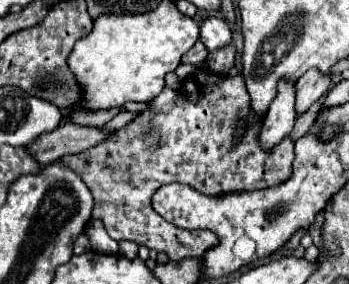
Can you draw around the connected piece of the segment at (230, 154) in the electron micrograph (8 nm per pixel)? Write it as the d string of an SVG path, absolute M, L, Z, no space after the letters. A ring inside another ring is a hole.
M198 69L184 81L182 93L164 87L146 111L108 137L106 143L102 141L84 153L60 157L60 163L80 175L92 191L92 217L104 221L112 239L126 239L162 251L170 261L202 257L202 253L218 245L218 235L214 231L186 231L164 221L150 205L158 185L186 183L204 195L258 191L284 183L292 175L294 161L294 143L290 137L284 137L270 151L262 149L258 135L264 117L252 111L242 75L226 77ZM112 141L116 143L110 153Z

